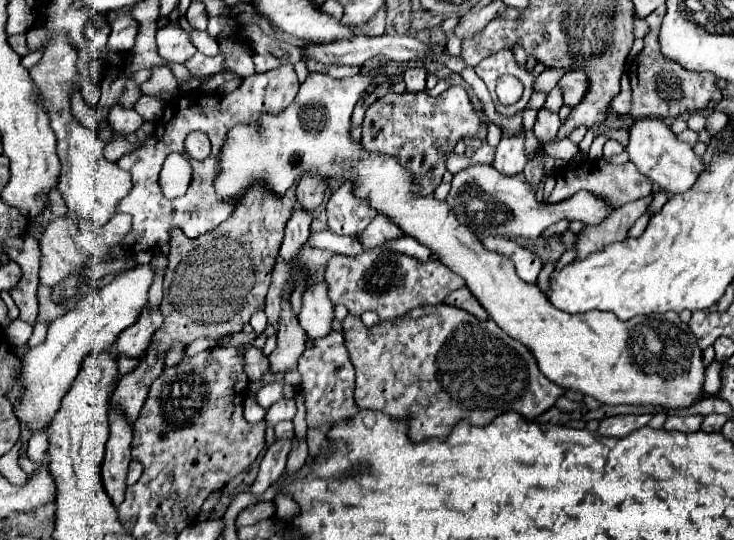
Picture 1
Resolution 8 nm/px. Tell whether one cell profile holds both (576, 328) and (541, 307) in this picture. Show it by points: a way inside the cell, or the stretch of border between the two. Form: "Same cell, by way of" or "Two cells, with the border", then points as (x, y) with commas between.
Same cell, by way of (564, 322)

